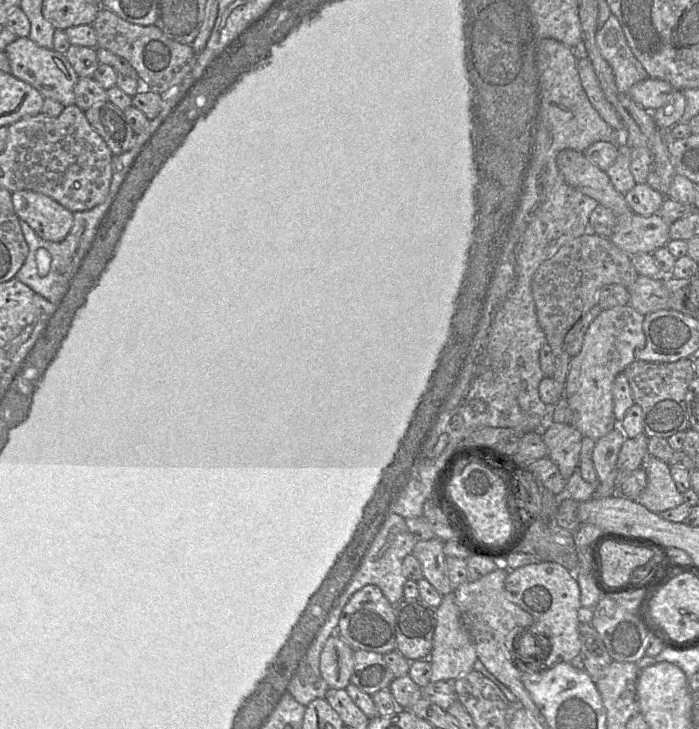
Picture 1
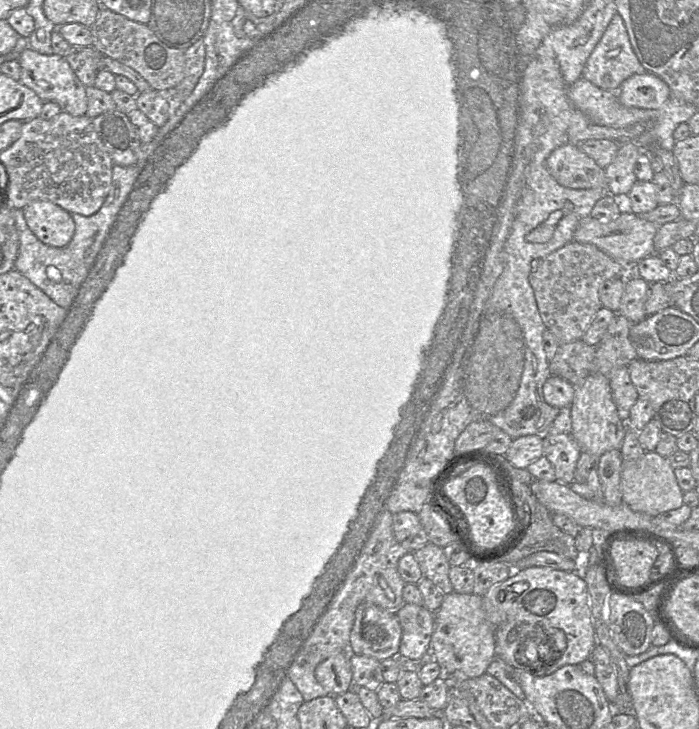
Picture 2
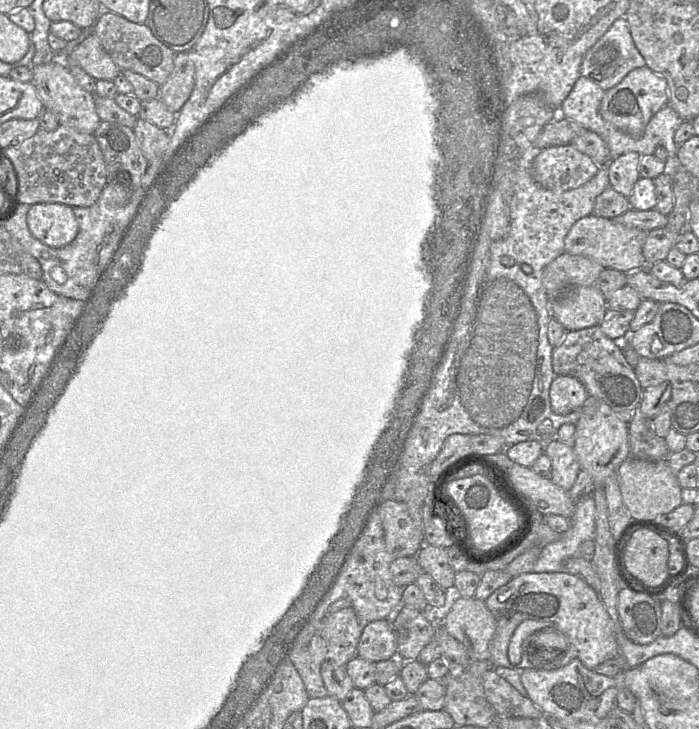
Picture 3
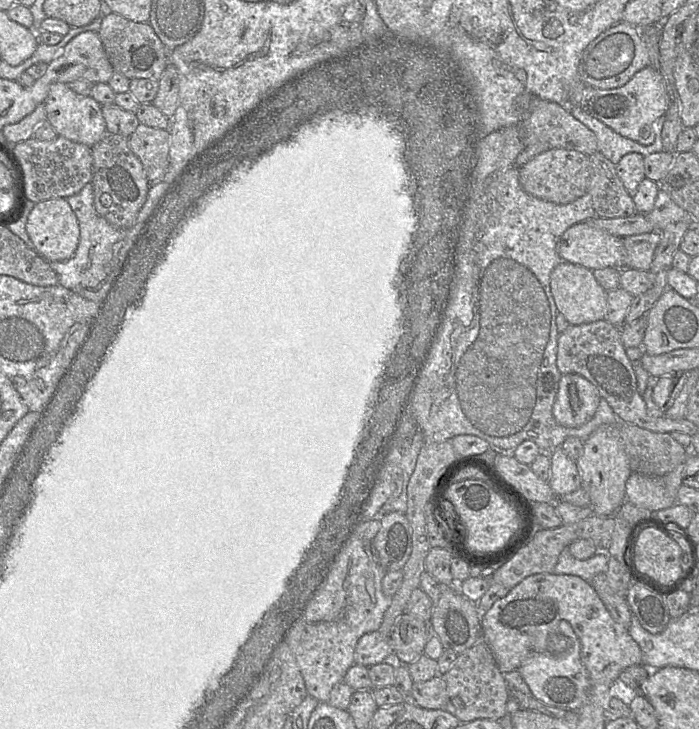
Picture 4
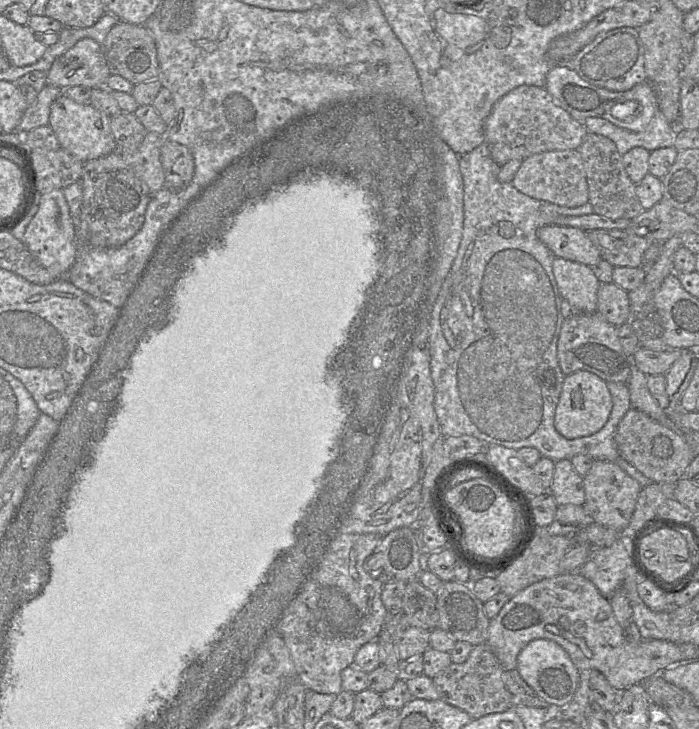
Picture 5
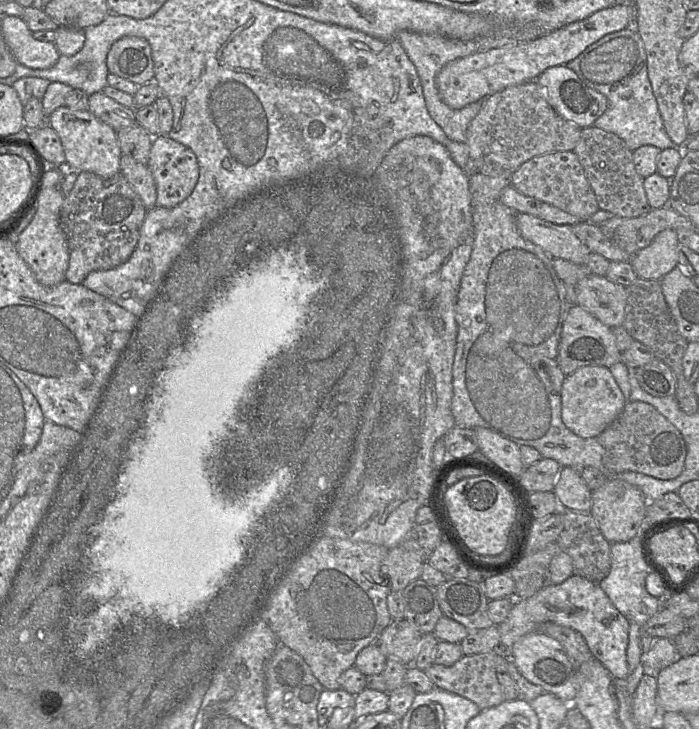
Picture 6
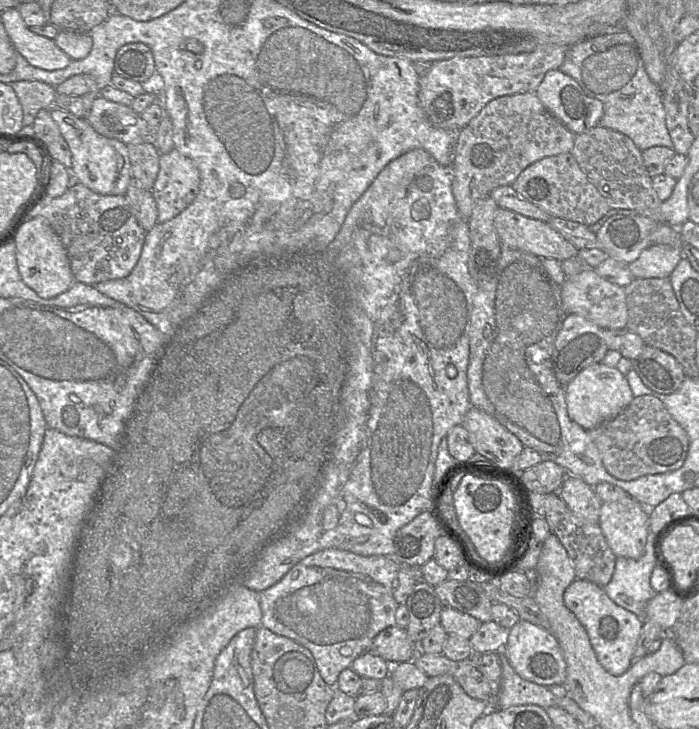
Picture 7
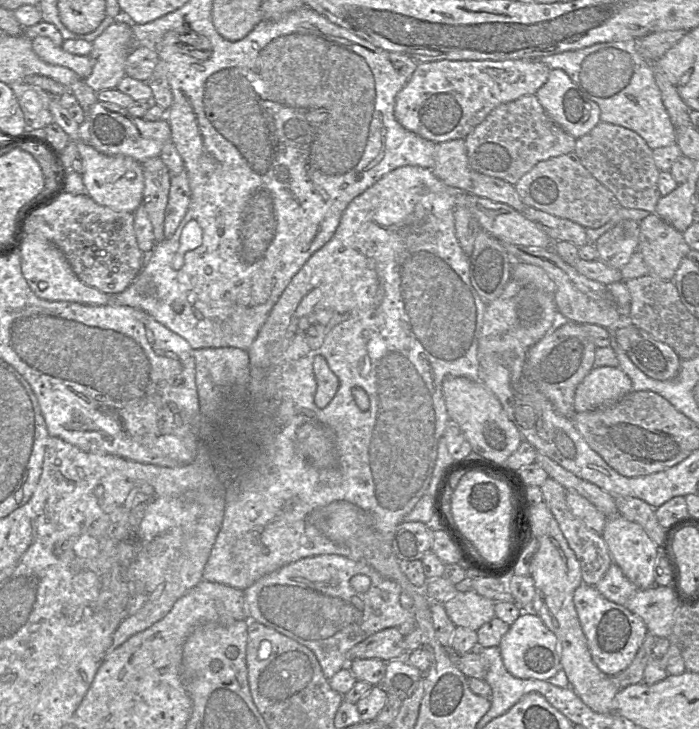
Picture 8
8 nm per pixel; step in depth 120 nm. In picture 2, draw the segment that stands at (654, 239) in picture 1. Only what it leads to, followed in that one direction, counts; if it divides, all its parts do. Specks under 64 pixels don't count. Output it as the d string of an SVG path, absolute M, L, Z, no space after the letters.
M622 212L610 221L599 221L591 216L582 219L574 232L573 241L592 244L627 268L654 253L654 236L659 226L631 212Z

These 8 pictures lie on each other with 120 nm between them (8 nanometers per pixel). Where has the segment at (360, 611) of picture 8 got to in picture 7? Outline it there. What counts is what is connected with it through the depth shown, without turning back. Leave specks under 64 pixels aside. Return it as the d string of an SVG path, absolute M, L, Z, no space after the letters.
M334 548L315 552L294 565L274 585L259 592L261 625L307 648L325 683L335 687L340 673L369 650L374 638L382 630L396 625L395 613L399 604L393 596L392 583L400 566L392 556L362 556Z

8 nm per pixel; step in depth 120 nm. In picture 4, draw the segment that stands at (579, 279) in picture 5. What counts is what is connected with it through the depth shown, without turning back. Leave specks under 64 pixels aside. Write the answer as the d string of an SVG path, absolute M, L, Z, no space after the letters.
M562 261L551 273L550 289L558 312L570 325L589 324L606 318L607 292L588 268Z

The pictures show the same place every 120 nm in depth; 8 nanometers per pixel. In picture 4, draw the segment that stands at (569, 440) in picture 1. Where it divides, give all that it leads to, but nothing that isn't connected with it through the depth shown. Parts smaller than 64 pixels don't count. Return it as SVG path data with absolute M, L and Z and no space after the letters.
M561 448L556 449L550 455L550 459L551 473L548 484L556 497L563 497L582 487L576 462Z

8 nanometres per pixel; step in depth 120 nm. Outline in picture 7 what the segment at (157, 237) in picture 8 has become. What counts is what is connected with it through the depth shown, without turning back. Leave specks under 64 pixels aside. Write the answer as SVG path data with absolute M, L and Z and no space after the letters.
M152 140L127 145L132 178L136 185L152 191L159 172L160 153Z

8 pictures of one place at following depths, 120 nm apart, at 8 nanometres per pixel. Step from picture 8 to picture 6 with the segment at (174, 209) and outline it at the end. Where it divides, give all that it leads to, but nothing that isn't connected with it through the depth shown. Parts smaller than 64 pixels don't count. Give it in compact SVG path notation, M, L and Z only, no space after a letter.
M166 135L153 137L147 165L155 181L158 207L179 205L190 196L199 179L198 161L192 150Z

